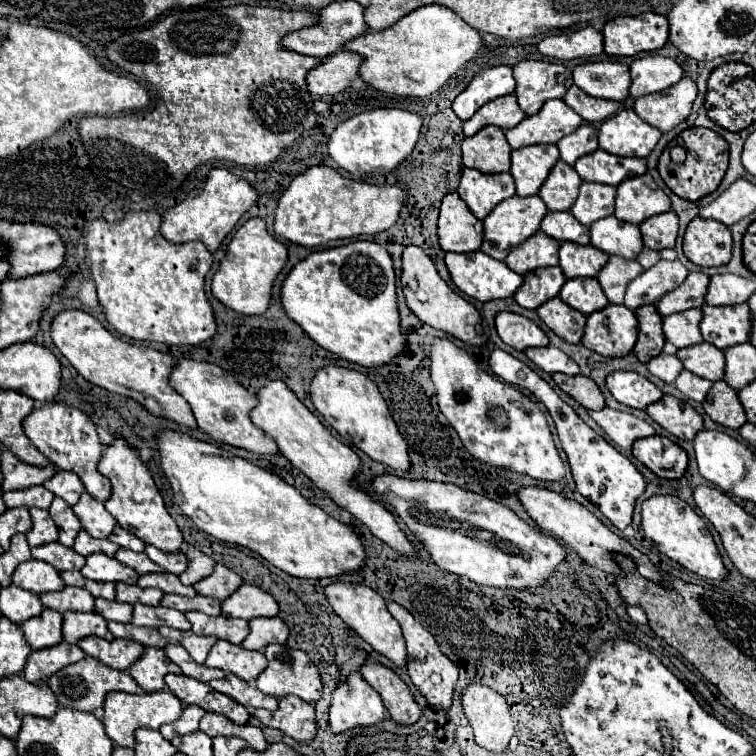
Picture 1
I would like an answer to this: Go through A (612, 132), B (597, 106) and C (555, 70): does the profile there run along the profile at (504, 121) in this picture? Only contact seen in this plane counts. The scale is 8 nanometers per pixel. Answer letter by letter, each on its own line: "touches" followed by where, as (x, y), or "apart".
A: apart
B: apart
C: touches (519, 104)

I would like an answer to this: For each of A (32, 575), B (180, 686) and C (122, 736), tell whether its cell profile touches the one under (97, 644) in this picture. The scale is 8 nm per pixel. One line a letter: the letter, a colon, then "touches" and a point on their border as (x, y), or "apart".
A: apart
B: apart
C: apart

